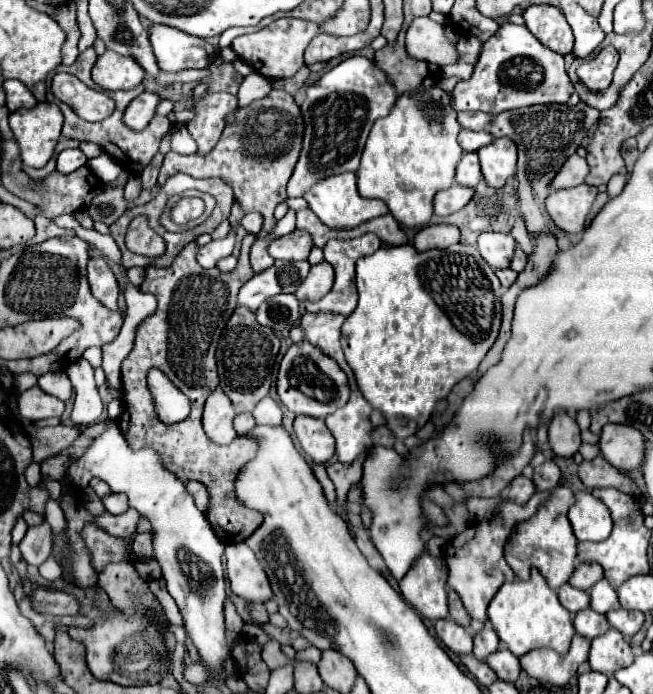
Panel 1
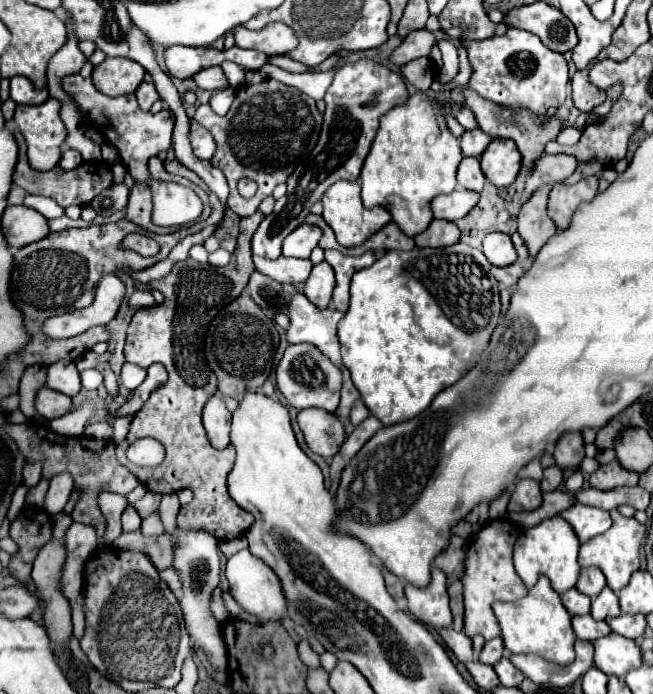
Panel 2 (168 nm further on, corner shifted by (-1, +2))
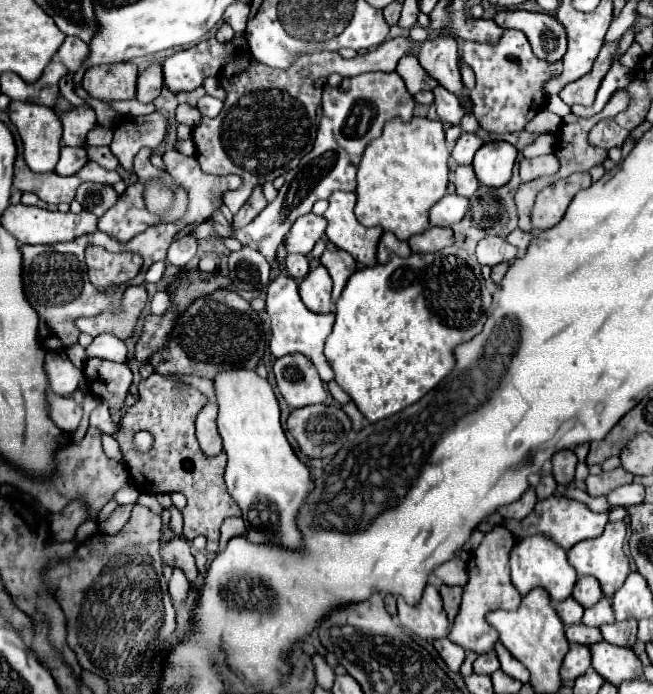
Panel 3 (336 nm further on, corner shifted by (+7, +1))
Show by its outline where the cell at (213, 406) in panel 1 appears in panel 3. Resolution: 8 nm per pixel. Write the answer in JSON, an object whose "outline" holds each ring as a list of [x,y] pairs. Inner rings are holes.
{"outline":[[[208,401],[196,417],[196,437],[200,449],[206,455],[218,455],[222,451],[222,439],[216,427],[216,413],[218,413],[218,405]]]}

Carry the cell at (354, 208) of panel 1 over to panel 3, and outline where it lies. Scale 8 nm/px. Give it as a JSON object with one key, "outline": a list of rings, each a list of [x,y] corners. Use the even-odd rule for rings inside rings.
{"outline":[[[334,191],[328,199],[324,219],[328,221],[326,237],[338,247],[348,251],[358,263],[372,267],[376,263],[376,243],[382,235],[382,227],[364,227],[354,217],[356,195],[348,191]]]}

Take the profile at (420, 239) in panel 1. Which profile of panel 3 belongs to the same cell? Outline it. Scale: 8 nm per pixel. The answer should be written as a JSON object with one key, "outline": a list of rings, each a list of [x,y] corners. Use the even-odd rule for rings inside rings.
{"outline":[[[428,227],[424,233],[418,233],[408,239],[408,245],[414,253],[436,253],[454,243],[450,227]]]}

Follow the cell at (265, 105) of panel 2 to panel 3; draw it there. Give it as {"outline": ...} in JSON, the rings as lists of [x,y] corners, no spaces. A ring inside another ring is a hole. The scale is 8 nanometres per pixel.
{"outline":[[[396,37],[364,55],[356,55],[354,59],[342,59],[338,53],[330,51],[312,53],[300,57],[286,71],[254,61],[250,51],[228,57],[224,69],[220,71],[220,83],[226,91],[224,109],[214,119],[202,117],[194,127],[194,143],[198,147],[198,163],[202,171],[218,177],[236,173],[244,179],[244,185],[238,191],[224,193],[226,207],[232,213],[238,213],[254,187],[288,173],[312,149],[316,137],[316,107],[320,105],[322,95],[320,89],[314,89],[314,79],[328,77],[330,73],[354,77],[368,71],[394,71],[412,45],[414,43],[410,39]]]}

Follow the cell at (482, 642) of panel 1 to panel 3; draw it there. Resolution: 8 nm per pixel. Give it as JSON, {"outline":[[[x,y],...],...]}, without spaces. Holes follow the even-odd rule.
{"outline":[[[488,651],[484,655],[478,655],[478,659],[474,661],[474,673],[486,673],[486,675],[492,675],[494,671],[500,669],[500,661],[496,657],[496,651]]]}

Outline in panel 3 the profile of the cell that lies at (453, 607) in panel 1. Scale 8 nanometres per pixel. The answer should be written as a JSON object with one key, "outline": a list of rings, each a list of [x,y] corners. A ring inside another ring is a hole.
{"outline":[[[442,585],[440,587],[440,595],[442,595],[442,601],[444,601],[444,609],[448,613],[448,621],[452,623],[458,609],[460,609],[460,597],[462,597],[462,587],[448,587],[448,585]]]}

